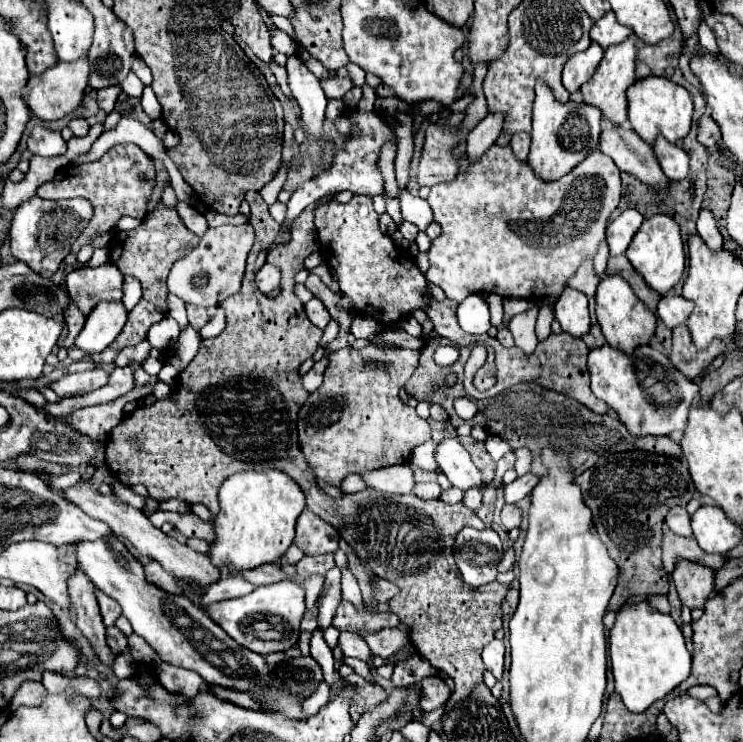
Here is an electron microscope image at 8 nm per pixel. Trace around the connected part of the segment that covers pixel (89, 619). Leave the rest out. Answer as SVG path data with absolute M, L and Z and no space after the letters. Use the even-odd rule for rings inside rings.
M76 568L74 576L68 582L68 596L70 596L70 604L74 608L74 614L76 614L74 616L76 626L90 640L90 644L96 650L96 654L100 656L100 660L106 666L112 666L114 654L106 646L106 626L102 622L94 590L96 588L94 588L94 584L90 584L90 578L82 576L82 570Z

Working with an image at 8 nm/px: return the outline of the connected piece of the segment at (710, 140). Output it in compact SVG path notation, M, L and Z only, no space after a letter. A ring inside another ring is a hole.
M702 116L698 120L698 142L706 148L716 146L720 142L720 128L710 116Z

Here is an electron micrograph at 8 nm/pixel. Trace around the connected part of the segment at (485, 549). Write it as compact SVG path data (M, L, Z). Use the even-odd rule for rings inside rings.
M464 528L456 538L454 560L460 568L464 582L472 588L496 580L502 554L504 554L502 540L492 528L484 530Z

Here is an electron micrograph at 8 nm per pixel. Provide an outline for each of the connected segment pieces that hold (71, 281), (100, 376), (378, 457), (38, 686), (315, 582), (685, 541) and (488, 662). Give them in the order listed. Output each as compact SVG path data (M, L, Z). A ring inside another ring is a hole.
M110 262L96 268L76 266L66 276L66 288L72 302L88 314L100 300L122 298L122 272Z
M104 368L90 370L90 372L78 372L78 374L66 374L60 380L52 382L52 390L60 396L78 396L78 394L88 394L96 388L102 388L108 384L108 372Z
M344 348L328 356L324 384L310 394L310 398L306 400L298 414L304 416L304 420L298 420L300 448L318 478L340 488L340 482L350 472L360 472L364 468L374 470L392 464L408 464L412 450L418 444L430 440L428 422L422 420L414 408L408 408L404 402L398 400L400 386L404 386L412 372L416 370L418 356L420 356L418 350L352 350L352 348Z
M24 682L18 690L18 694L14 694L10 708L16 710L20 706L38 706L38 704L42 704L42 700L46 696L48 696L48 692L42 686L42 682Z
M311 575L303 582L302 585L305 590L305 605L307 611L314 607L316 600L318 599L318 595L324 585L324 581L325 577L323 576Z
M670 530L664 532L664 536L662 536L662 556L664 556L666 572L672 572L672 568L676 566L678 560L698 562L712 570L718 570L726 562L726 558L722 558L720 554L716 556L716 554L702 552L694 538L680 538L680 536L672 534Z
M492 640L490 644L484 646L482 652L484 666L500 680L502 678L502 666L504 666L504 642L502 640Z

